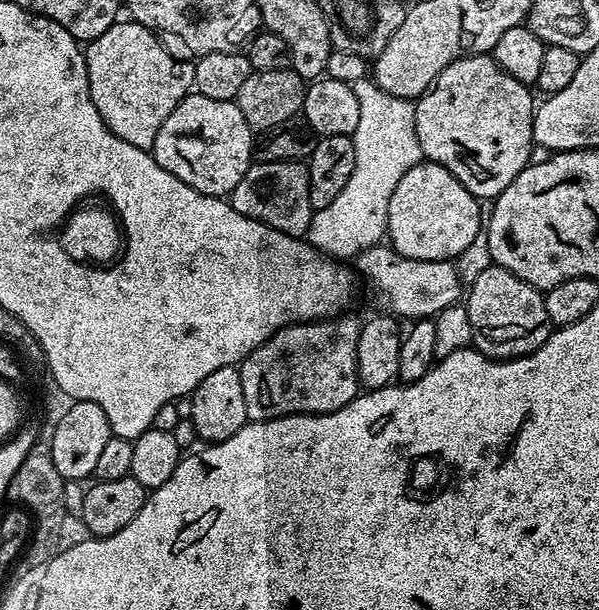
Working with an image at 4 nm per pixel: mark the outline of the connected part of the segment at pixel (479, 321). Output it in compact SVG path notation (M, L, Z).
M492 266L478 274L466 289L465 305L472 327L472 345L495 360L511 360L537 350L553 331L544 293L504 268Z

